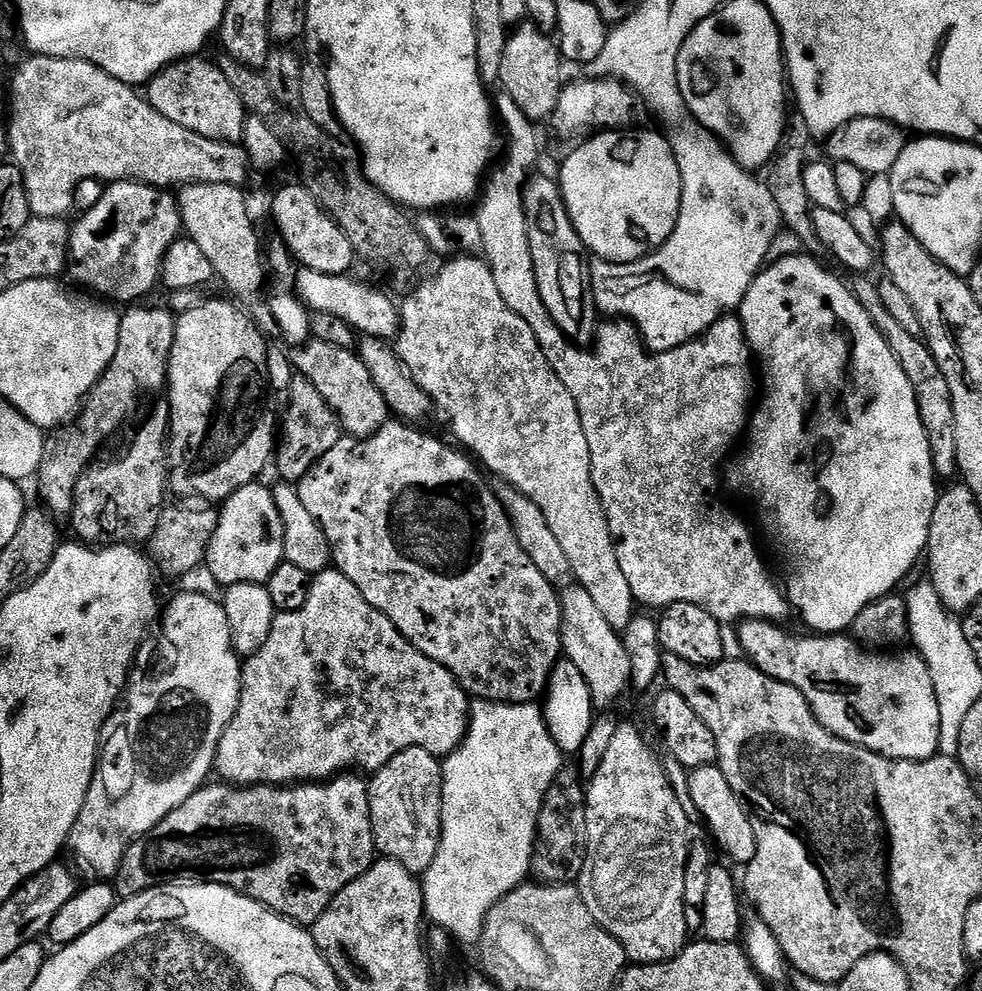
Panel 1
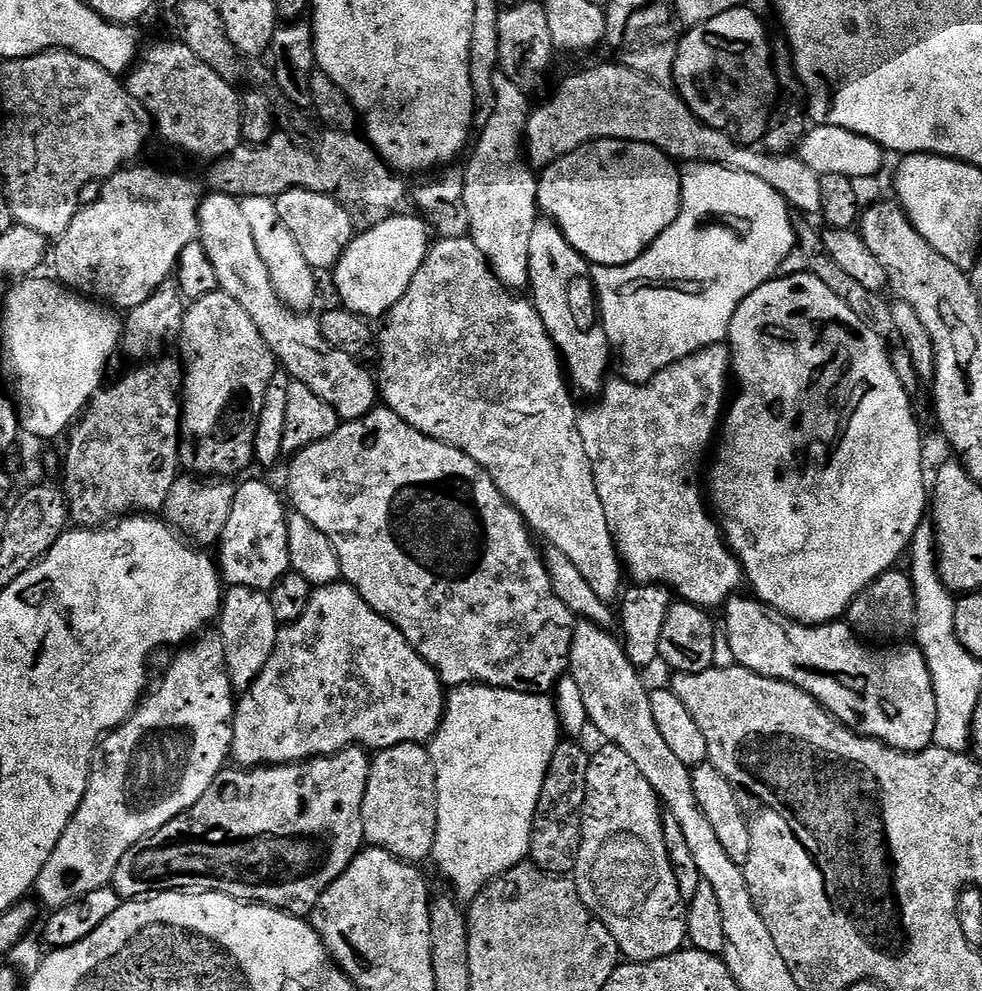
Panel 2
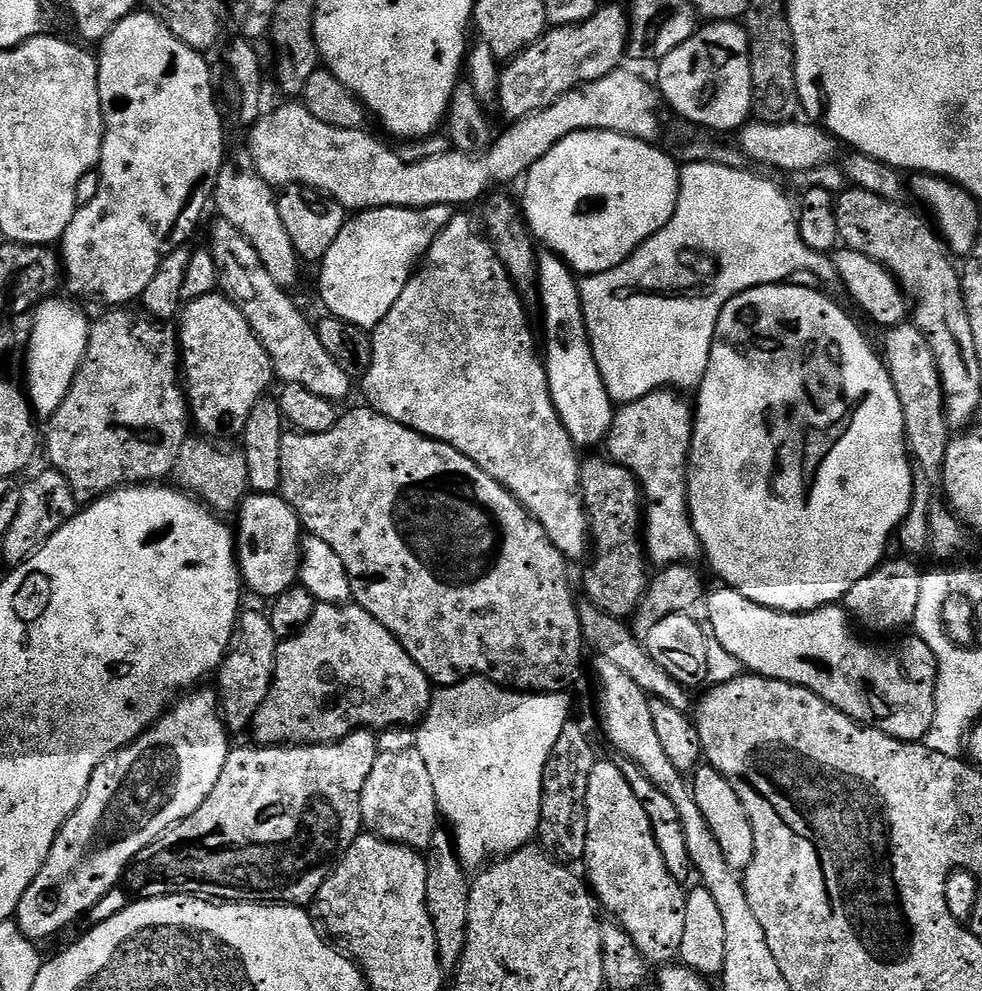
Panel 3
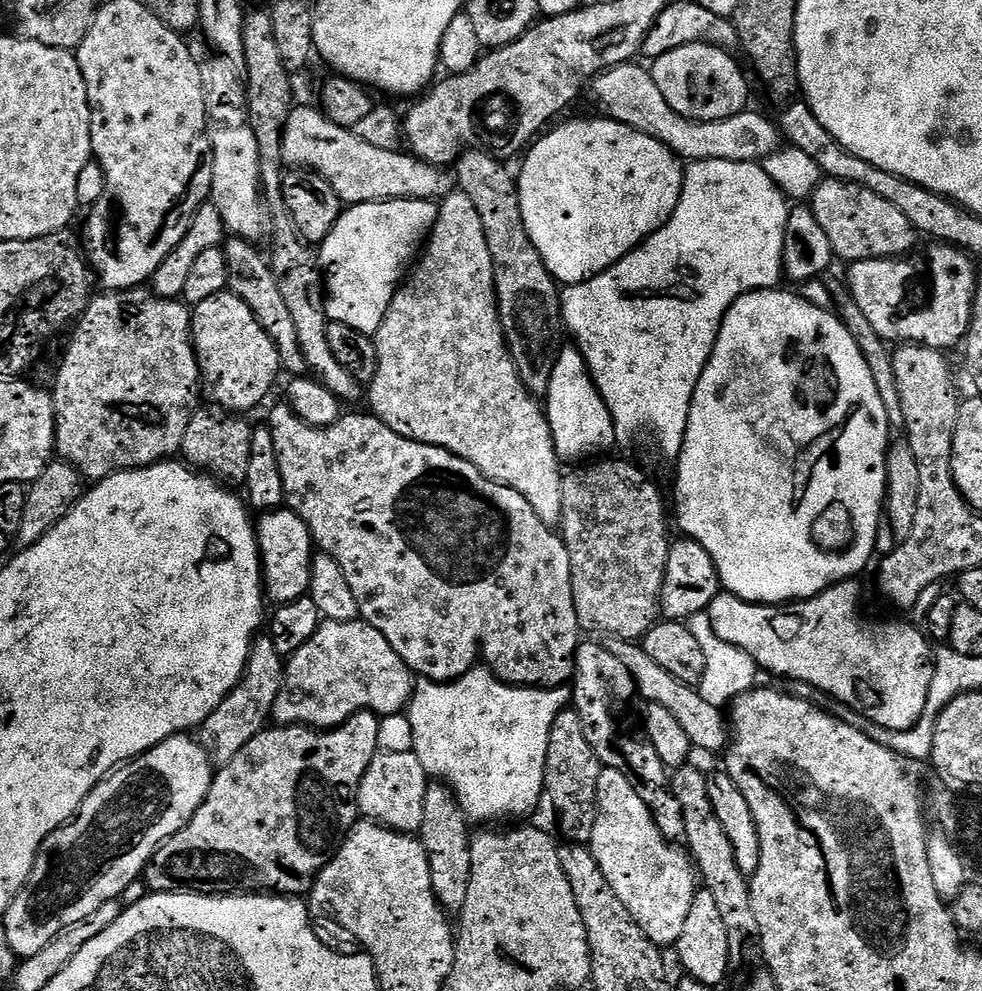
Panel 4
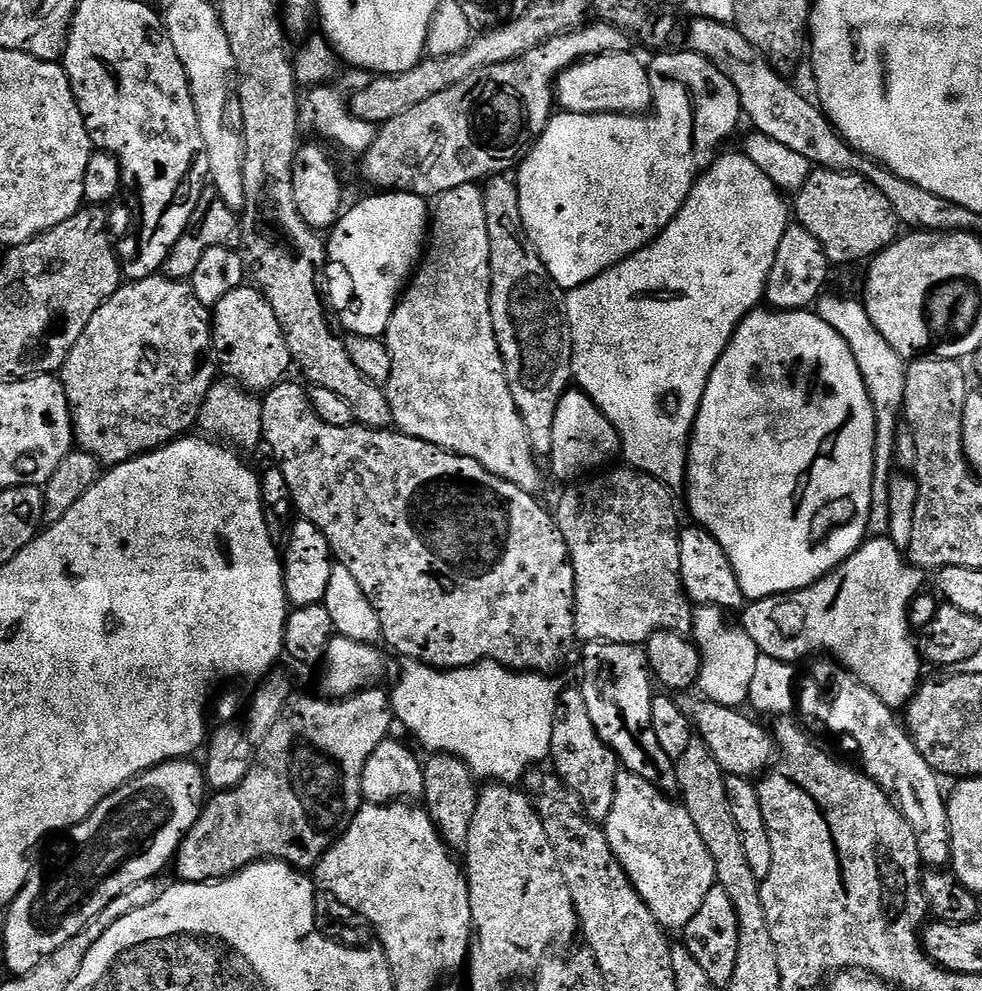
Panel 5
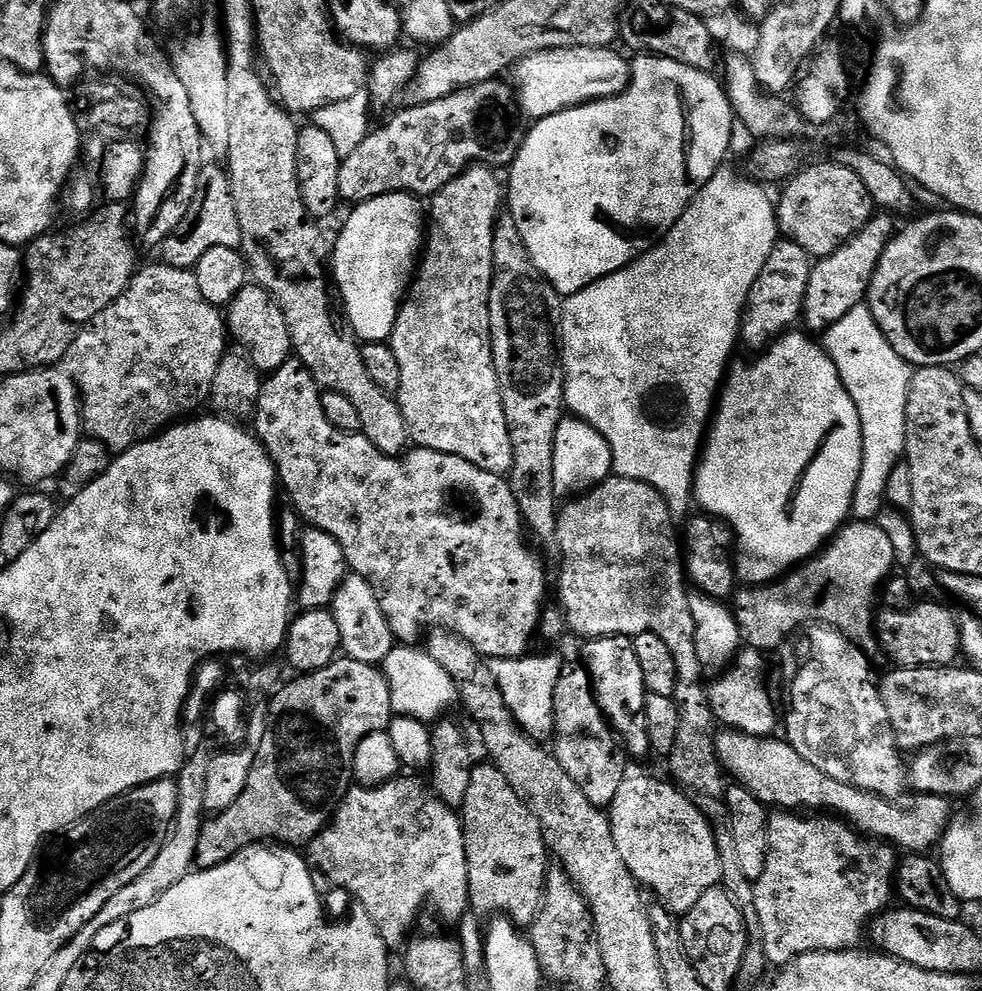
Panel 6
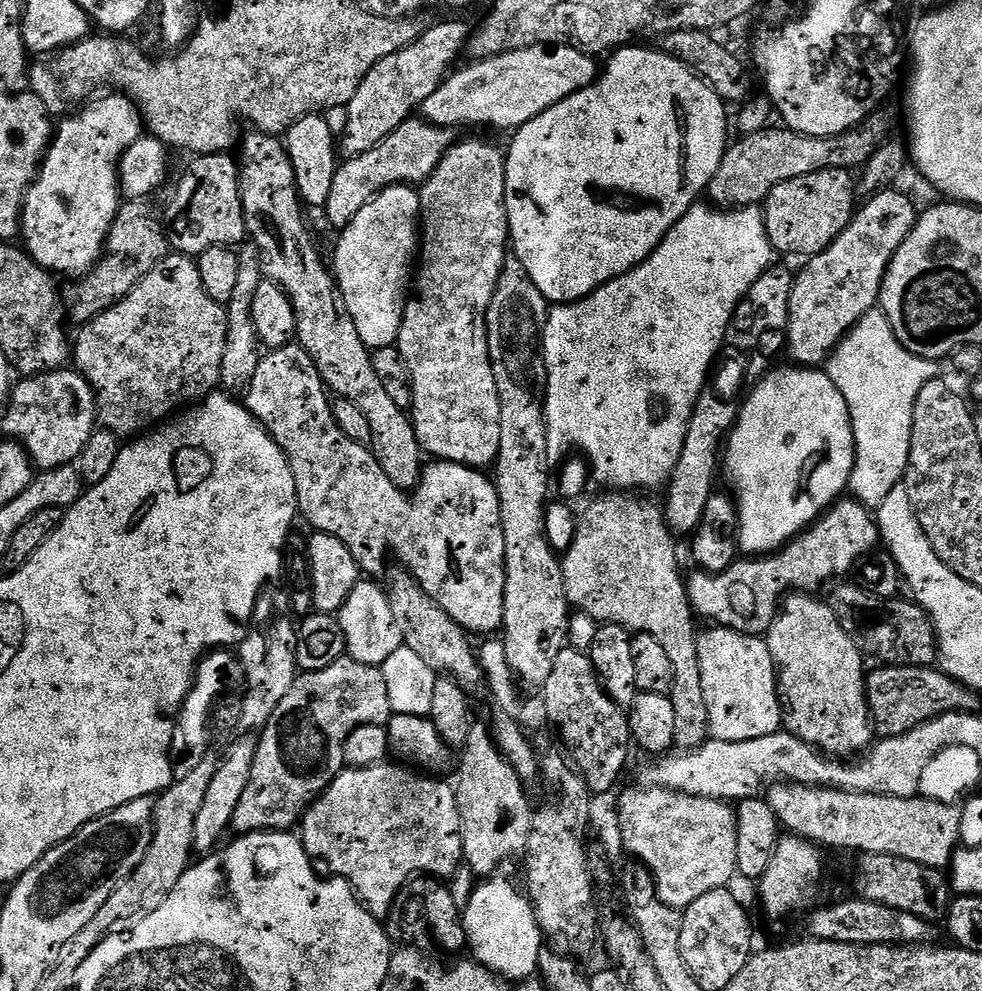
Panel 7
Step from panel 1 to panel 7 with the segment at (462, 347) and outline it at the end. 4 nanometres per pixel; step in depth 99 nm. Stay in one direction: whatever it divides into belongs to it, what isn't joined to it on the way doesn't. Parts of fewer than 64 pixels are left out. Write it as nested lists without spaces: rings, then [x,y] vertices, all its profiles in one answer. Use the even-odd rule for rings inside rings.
[[[484,140],[453,143],[432,177],[419,189],[422,247],[414,295],[404,305],[398,341],[412,375],[410,415],[421,448],[436,460],[452,460],[477,470],[495,465],[502,442],[502,410],[488,349],[488,311],[504,262],[510,256],[505,159],[501,149],[499,152]]]

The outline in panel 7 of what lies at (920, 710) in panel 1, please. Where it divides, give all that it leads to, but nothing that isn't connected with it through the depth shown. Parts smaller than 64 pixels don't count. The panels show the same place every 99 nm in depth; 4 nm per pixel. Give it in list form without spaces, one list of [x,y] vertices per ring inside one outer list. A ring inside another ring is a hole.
[[[841,498],[815,524],[771,554],[737,559],[721,572],[696,570],[686,580],[688,601],[701,617],[709,616],[721,628],[763,637],[772,631],[772,623],[785,597],[819,593],[823,584],[831,585],[847,577],[844,575],[877,551],[880,543],[875,515],[855,498]]]

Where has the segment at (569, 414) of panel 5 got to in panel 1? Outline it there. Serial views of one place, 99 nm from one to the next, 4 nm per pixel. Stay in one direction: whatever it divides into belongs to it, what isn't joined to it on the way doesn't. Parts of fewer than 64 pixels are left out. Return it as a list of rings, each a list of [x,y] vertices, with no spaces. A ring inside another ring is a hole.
[[[533,175],[522,188],[522,203],[538,290],[550,318],[563,330],[564,335],[577,346],[588,346],[596,339],[598,309],[590,295],[586,260],[584,264],[586,249],[570,222],[557,181],[548,177],[551,175],[540,175],[544,176]]]

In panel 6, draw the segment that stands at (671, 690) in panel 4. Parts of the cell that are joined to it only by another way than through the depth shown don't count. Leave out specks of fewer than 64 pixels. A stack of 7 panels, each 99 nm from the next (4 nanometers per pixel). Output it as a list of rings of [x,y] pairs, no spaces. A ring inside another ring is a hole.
[[[720,730],[716,734],[716,753],[724,766],[725,773],[731,779],[733,776],[736,779],[733,781],[739,787],[750,790],[750,794],[754,794],[754,798],[758,798],[758,802],[762,802],[769,809],[807,810],[812,814],[835,814],[851,824],[857,832],[871,836],[874,840],[883,840],[897,849],[905,848],[903,851],[908,854],[931,853],[944,839],[944,832],[954,819],[953,801],[949,797],[920,794],[915,797],[917,800],[912,800],[909,804],[888,800],[876,792],[867,792],[859,786],[838,782],[838,778],[830,778],[830,774],[825,774],[824,771],[810,766],[810,762],[806,762],[806,758],[802,758],[802,754],[798,754],[798,750],[794,750],[788,745],[787,739],[776,739],[751,736],[731,730]]]

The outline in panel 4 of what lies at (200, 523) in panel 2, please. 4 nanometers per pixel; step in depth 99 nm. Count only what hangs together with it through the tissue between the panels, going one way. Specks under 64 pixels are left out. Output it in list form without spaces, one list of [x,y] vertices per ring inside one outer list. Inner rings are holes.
[[[197,407],[196,413],[190,418],[190,426],[186,426],[186,438],[182,438],[179,455],[193,469],[211,476],[217,482],[228,486],[243,485],[250,471],[253,425],[248,425],[244,421],[247,419],[227,412],[225,408],[204,407]]]

